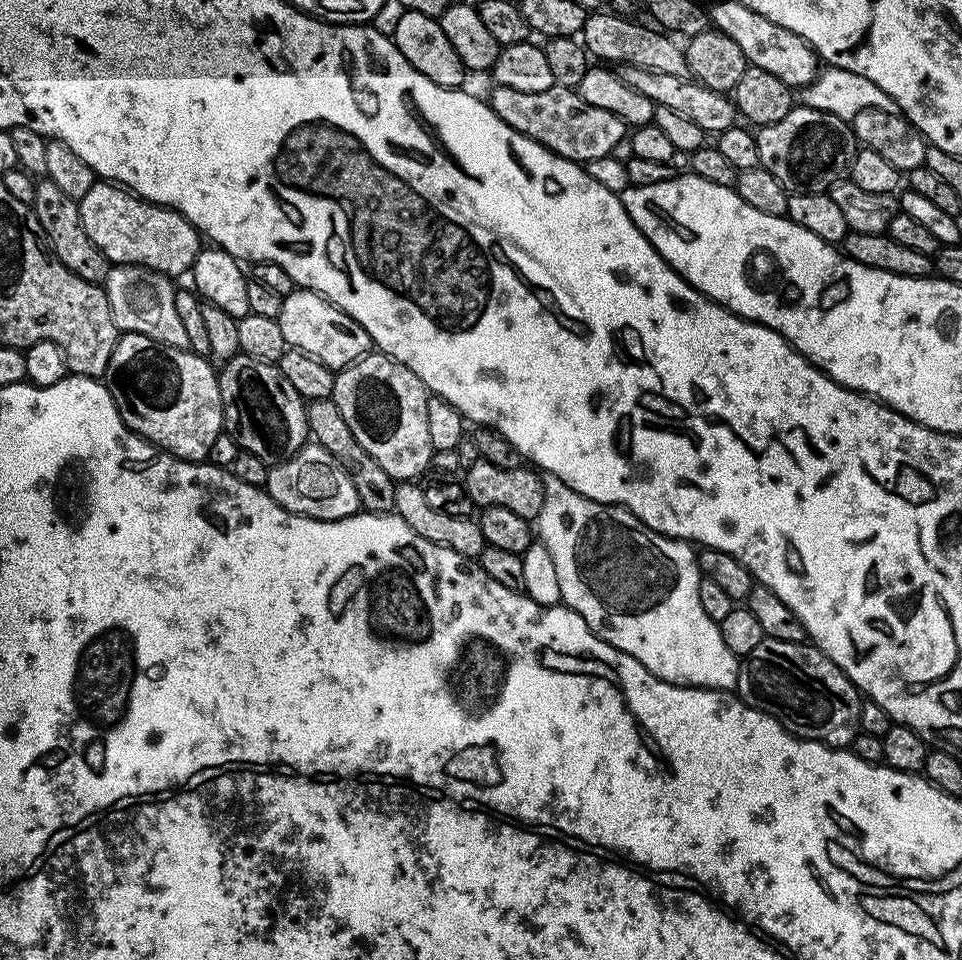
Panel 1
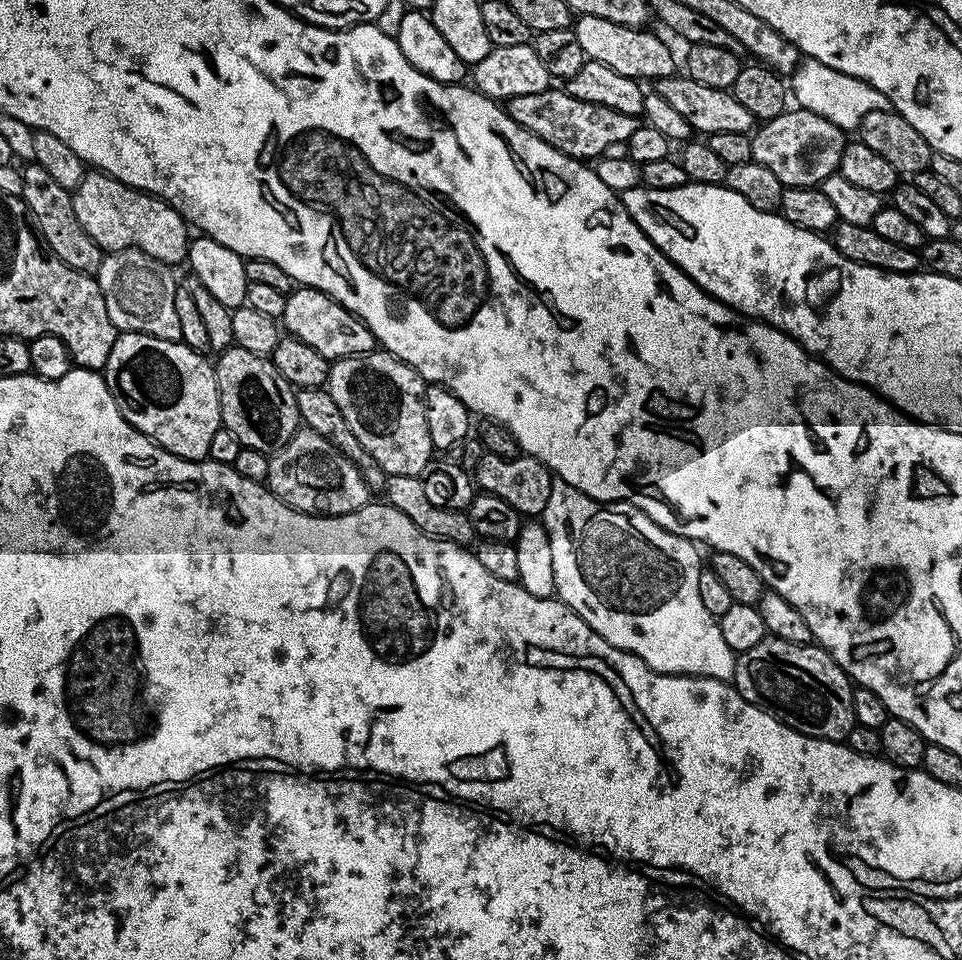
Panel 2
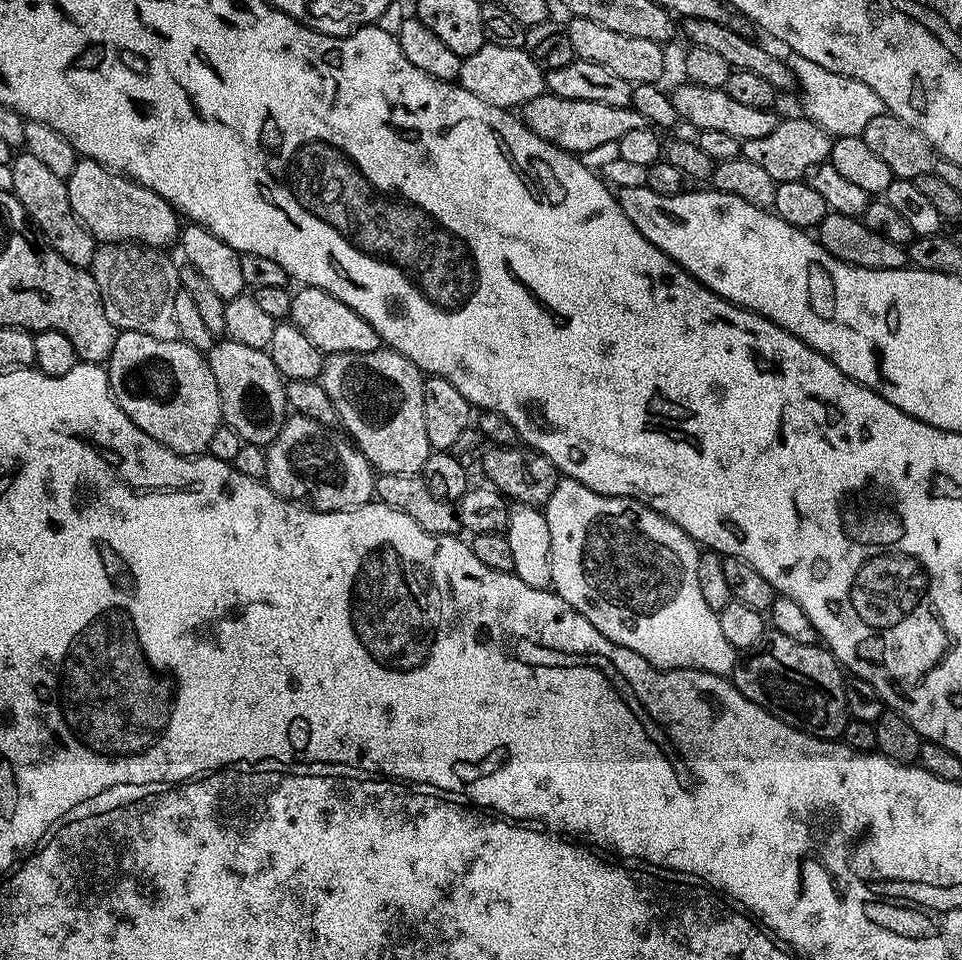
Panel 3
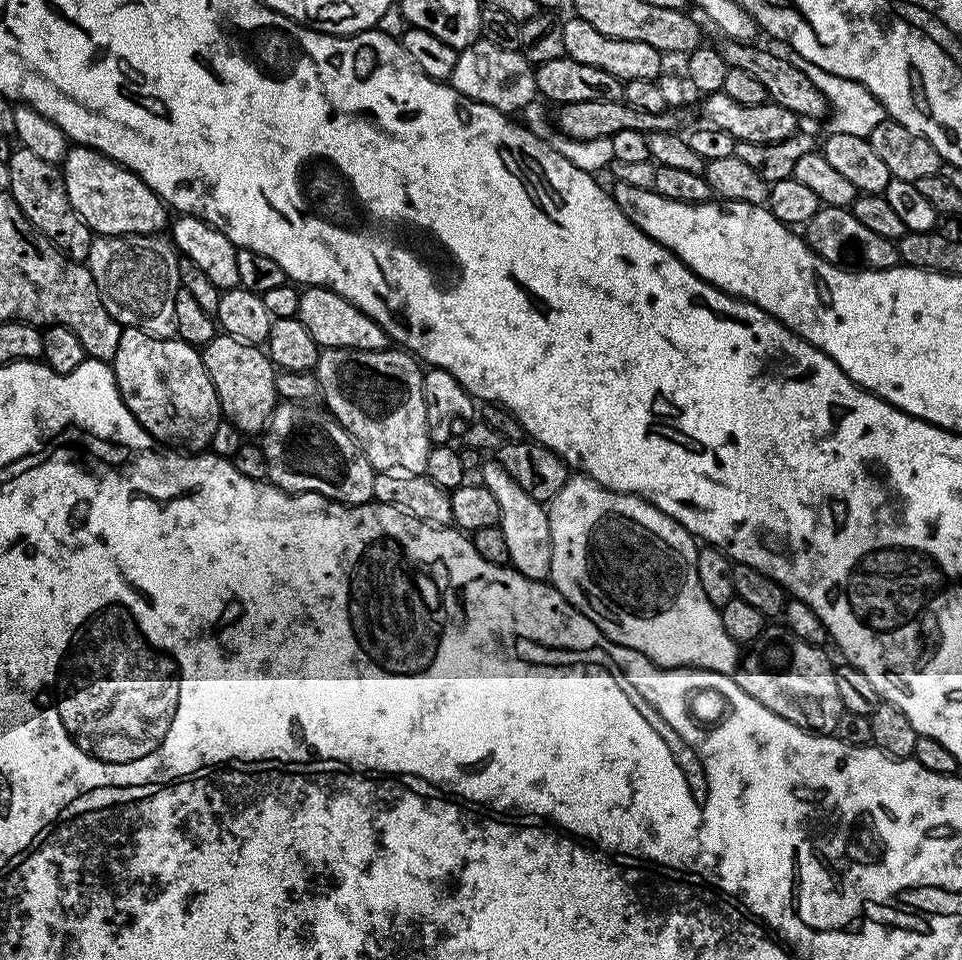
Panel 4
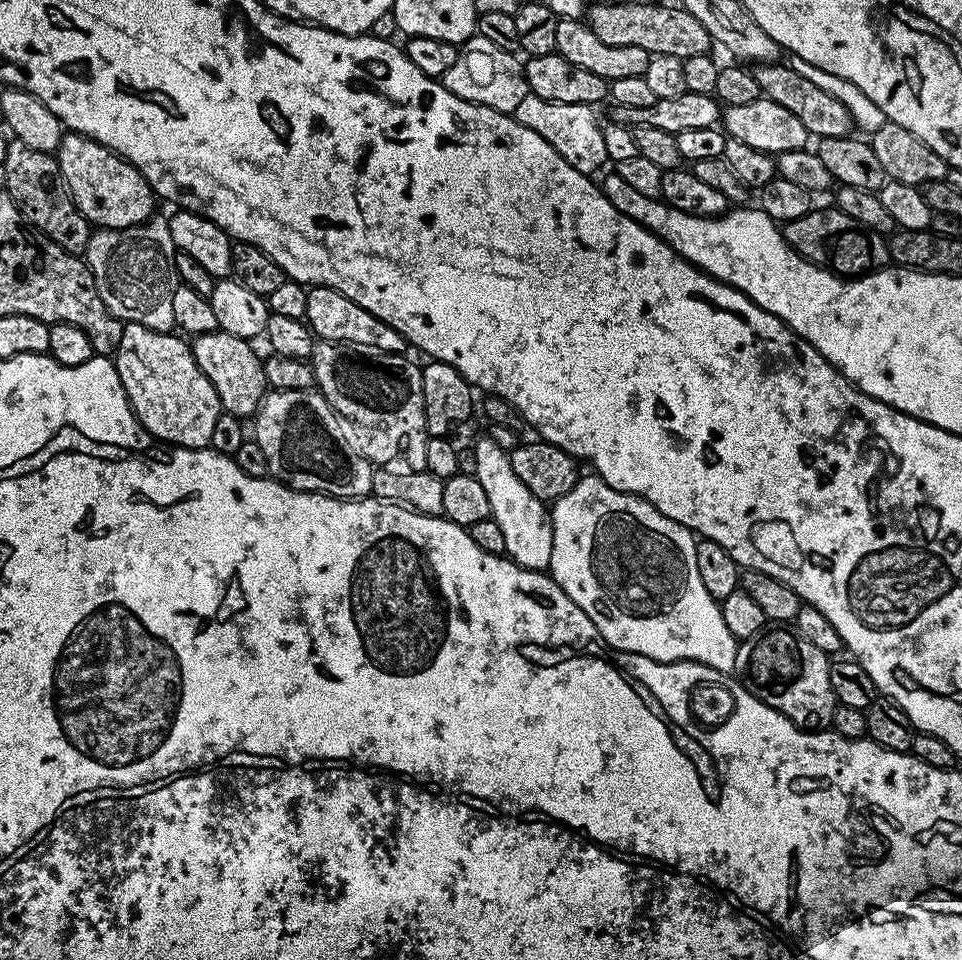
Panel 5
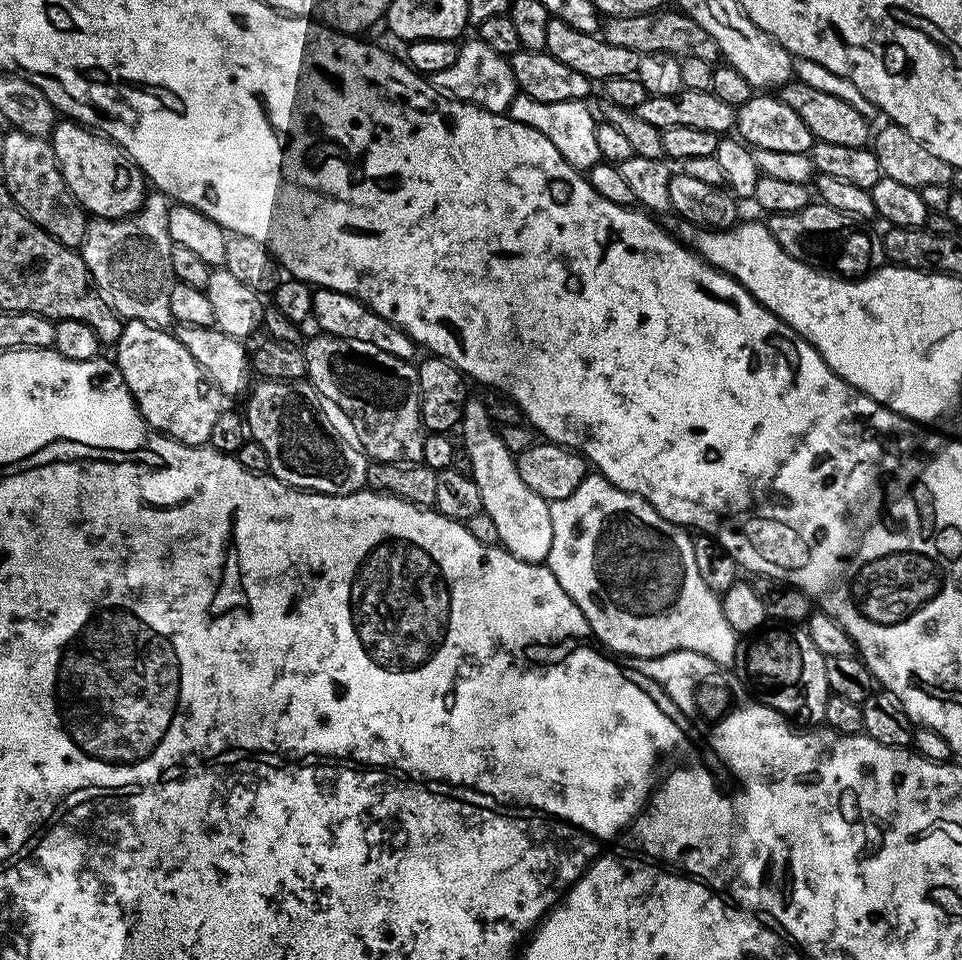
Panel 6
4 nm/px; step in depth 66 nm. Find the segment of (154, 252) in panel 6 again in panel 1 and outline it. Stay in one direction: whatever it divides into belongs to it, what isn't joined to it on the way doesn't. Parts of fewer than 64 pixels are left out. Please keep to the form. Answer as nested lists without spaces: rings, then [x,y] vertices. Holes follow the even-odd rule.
[[[117,264],[109,267],[108,276],[104,279],[103,289],[106,298],[110,302],[110,314],[114,318],[117,329],[121,333],[133,332],[142,334],[166,348],[188,348],[186,329],[182,327],[182,322],[178,318],[178,306],[174,306],[174,298],[177,289],[172,288],[173,281],[162,272],[155,272],[149,268],[143,268],[140,264]]]

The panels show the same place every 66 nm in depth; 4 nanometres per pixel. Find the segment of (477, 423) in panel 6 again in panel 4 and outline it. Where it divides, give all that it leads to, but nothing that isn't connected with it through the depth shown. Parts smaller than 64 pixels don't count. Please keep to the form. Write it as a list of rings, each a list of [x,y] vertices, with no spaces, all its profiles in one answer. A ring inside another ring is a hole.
[[[499,462],[485,463],[482,468],[482,483],[494,494],[500,511],[499,528],[506,534],[506,547],[510,549],[510,564],[517,572],[521,572],[531,580],[547,581],[552,575],[552,539],[550,538],[550,522],[547,507],[541,501],[530,498],[526,490],[502,470]]]

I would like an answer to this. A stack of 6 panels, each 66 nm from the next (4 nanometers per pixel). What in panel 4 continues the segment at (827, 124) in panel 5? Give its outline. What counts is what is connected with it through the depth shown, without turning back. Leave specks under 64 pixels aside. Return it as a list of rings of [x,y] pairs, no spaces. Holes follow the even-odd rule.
[[[725,39],[723,43],[719,45],[719,49],[728,67],[747,70],[757,82],[762,82],[771,103],[786,106],[786,110],[790,110],[798,118],[809,116],[812,120],[823,121],[829,115],[826,97],[802,70],[798,70],[797,66],[788,60],[787,55],[779,56],[768,48],[759,48],[759,43],[756,42]]]

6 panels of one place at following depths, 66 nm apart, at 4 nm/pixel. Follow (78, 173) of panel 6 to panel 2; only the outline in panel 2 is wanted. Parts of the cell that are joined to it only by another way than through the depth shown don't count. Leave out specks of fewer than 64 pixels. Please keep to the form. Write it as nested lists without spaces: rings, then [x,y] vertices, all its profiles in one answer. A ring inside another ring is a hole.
[[[99,170],[89,171],[72,192],[72,205],[82,230],[105,253],[137,248],[169,266],[176,266],[188,255],[190,228],[184,217],[155,195],[132,188],[113,176]]]

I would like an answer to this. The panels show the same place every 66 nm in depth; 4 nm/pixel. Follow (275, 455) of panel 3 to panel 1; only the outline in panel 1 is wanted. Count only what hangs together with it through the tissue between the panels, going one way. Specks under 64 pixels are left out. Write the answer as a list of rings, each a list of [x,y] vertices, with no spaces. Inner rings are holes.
[[[309,442],[287,460],[273,463],[268,470],[266,491],[278,506],[296,516],[309,516],[315,520],[341,520],[361,511],[358,490],[354,490],[352,475],[343,468],[321,444]]]

